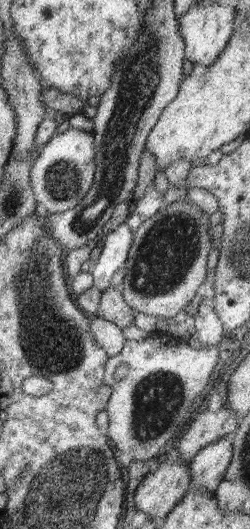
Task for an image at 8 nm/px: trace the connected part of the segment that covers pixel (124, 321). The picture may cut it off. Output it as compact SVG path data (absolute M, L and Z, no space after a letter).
M108 287L102 292L95 316L109 320L123 329L134 324L136 314L136 310L123 299L119 287Z

